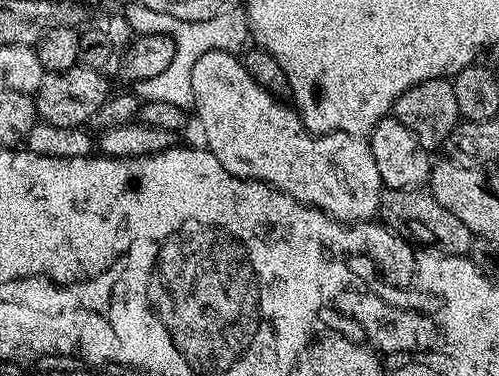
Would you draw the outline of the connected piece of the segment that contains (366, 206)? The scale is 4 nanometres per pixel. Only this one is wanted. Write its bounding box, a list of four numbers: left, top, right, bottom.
[190,50,382,224]

